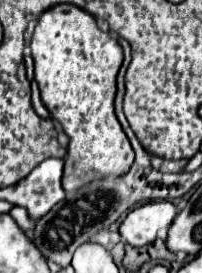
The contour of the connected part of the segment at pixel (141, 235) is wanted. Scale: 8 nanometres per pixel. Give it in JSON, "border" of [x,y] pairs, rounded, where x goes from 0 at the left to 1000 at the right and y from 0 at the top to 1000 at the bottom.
{"border":[[[733,740],[634,777],[594,821],[594,864],[614,894],[713,901],[782,872],[792,842],[822,842],[871,791],[851,740]]]}

